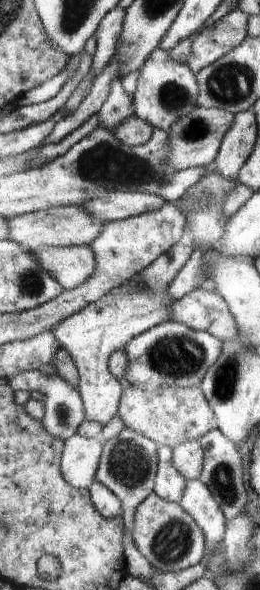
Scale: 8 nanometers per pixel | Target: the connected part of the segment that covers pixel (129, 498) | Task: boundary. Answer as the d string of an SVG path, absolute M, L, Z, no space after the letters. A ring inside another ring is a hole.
M129 427L116 438L104 440L104 455L97 481L105 485L121 501L124 524L133 528L138 508L154 493L159 475L159 445Z

